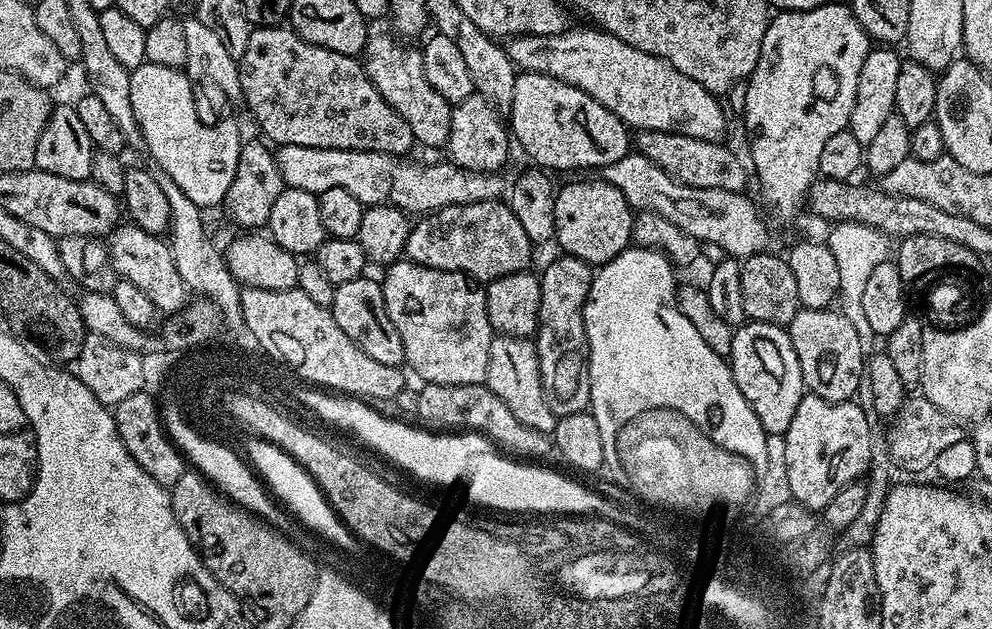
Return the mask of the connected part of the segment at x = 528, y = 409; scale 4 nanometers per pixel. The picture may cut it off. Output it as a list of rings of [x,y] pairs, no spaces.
[[[493,335],[490,342],[490,358],[486,370],[488,388],[510,409],[510,414],[522,422],[522,426],[530,426],[530,430],[551,432],[556,428],[557,416],[552,413],[544,397],[544,383],[540,377],[538,354],[535,343],[529,338]]]

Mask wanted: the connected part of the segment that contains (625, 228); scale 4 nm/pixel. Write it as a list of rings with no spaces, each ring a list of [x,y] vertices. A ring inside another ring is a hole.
[[[602,178],[596,180],[576,180],[573,184],[565,186],[561,192],[555,193],[551,201],[552,213],[554,214],[554,226],[556,227],[555,243],[560,243],[561,253],[578,258],[589,266],[599,266],[618,258],[632,244],[632,217],[634,210],[622,198],[622,190],[618,186],[610,186]]]

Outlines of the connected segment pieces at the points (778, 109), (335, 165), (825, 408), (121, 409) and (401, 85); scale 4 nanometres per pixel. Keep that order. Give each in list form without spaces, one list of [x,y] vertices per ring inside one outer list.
[[[825,2],[805,12],[780,10],[769,19],[758,62],[747,79],[742,119],[752,135],[750,168],[755,179],[756,176],[760,179],[760,192],[774,215],[788,220],[805,207],[808,190],[820,176],[818,162],[822,158],[826,141],[832,135],[845,131],[850,122],[850,110],[854,110],[854,94],[858,94],[858,74],[862,74],[862,62],[866,62],[869,51],[868,35],[854,18],[847,3]]]
[[[281,144],[275,153],[278,174],[282,174],[285,188],[319,194],[322,190],[334,190],[334,186],[342,186],[350,190],[360,204],[395,204],[409,214],[431,214],[446,206],[499,200],[506,192],[506,184],[499,180],[501,177],[497,173],[471,172],[451,162],[428,164],[423,168],[420,164],[411,164],[411,159],[381,152],[293,144]]]
[[[806,394],[802,402],[798,402],[790,430],[786,430],[783,437],[790,494],[797,504],[807,508],[822,510],[847,484],[857,483],[869,471],[874,441],[856,402],[835,404]]]
[[[148,390],[135,392],[114,405],[111,415],[116,423],[118,438],[122,438],[122,446],[130,450],[130,458],[134,458],[134,462],[138,462],[138,466],[142,466],[142,470],[146,470],[146,474],[158,482],[158,486],[170,490],[186,471],[186,459],[172,444],[164,429],[157,397],[153,394],[151,396]]]
[[[380,32],[369,35],[362,53],[362,63],[370,82],[406,118],[406,126],[410,126],[412,139],[417,145],[425,144],[428,148],[443,149],[450,138],[450,118],[453,105],[449,104],[430,82],[426,82],[426,70],[422,66],[422,51],[407,48],[395,35]]]

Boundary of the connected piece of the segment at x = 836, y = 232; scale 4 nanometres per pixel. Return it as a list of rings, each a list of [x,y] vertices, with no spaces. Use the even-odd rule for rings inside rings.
[[[839,221],[831,228],[833,229],[826,237],[826,243],[834,254],[834,258],[837,259],[838,265],[839,294],[836,304],[843,316],[853,323],[862,352],[869,356],[875,352],[878,340],[873,334],[871,325],[867,323],[867,317],[865,317],[863,290],[867,285],[867,279],[870,278],[871,271],[889,257],[888,244],[890,244],[890,240],[884,233],[862,223]]]

